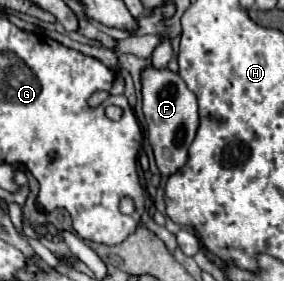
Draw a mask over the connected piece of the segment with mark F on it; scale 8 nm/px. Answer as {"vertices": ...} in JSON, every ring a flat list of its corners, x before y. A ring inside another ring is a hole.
{"vertices":[[145,68,141,78,143,78,143,112,147,120,149,144,153,148,159,172,163,176,171,176,177,170,181,170,187,162,187,150,199,126,197,100,195,94,183,82,183,78,179,74,173,74,171,70]]}

